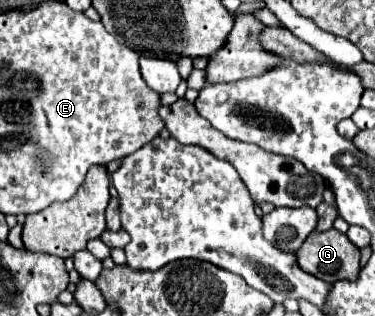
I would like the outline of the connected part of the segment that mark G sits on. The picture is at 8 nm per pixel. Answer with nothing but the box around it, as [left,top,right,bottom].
[295,229,359,283]

